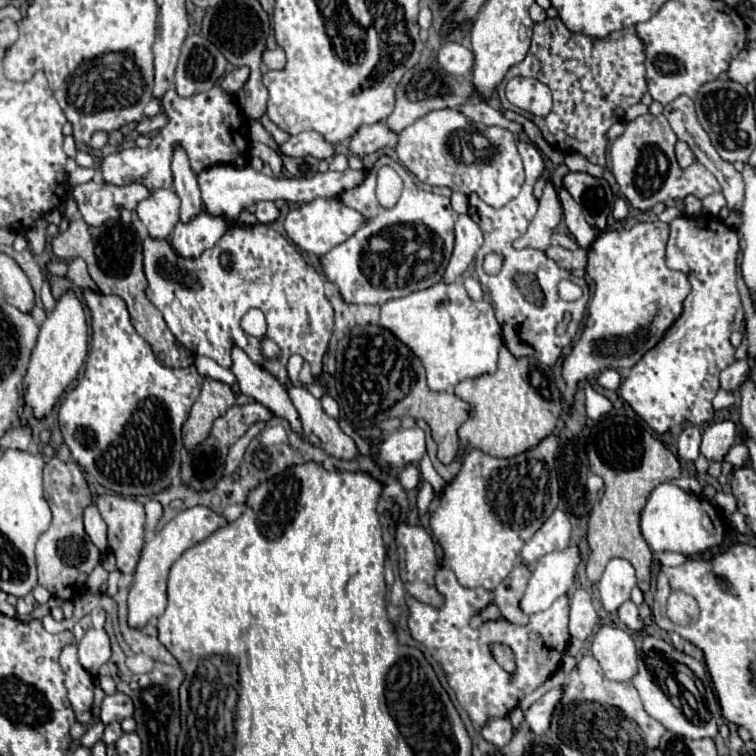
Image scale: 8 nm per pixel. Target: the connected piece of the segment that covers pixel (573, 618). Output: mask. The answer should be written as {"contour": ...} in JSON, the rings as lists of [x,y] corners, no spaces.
{"contour":[[[579,587],[571,597],[571,615],[569,615],[569,633],[581,641],[585,641],[593,627],[597,625],[597,613],[591,603],[591,595]]]}

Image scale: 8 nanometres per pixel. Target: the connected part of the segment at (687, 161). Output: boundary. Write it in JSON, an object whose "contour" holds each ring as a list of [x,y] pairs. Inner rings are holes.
{"contour":[[[677,141],[675,153],[677,153],[677,161],[679,161],[681,169],[685,169],[697,161],[697,157],[693,157],[693,151],[689,149],[689,145],[685,145],[685,141]]]}

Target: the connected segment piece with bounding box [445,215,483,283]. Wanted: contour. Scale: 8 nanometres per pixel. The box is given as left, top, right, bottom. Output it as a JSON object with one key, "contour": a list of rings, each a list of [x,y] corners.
{"contour":[[[459,215],[455,223],[455,249],[445,271],[445,283],[453,283],[457,281],[457,277],[461,277],[461,273],[475,259],[481,241],[483,241],[483,233],[479,225],[469,215]]]}

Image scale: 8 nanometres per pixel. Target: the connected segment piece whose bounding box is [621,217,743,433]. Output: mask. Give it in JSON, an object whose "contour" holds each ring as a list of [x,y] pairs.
{"contour":[[[707,217],[695,227],[693,223],[669,223],[669,227],[667,265],[687,275],[691,291],[683,301],[683,311],[677,321],[665,331],[665,337],[631,367],[629,377],[621,385],[623,400],[657,433],[665,433],[685,421],[693,425],[711,423],[715,415],[711,401],[719,391],[719,373],[735,361],[729,335],[739,329],[743,321],[743,307],[735,285],[737,231],[717,217]]]}

